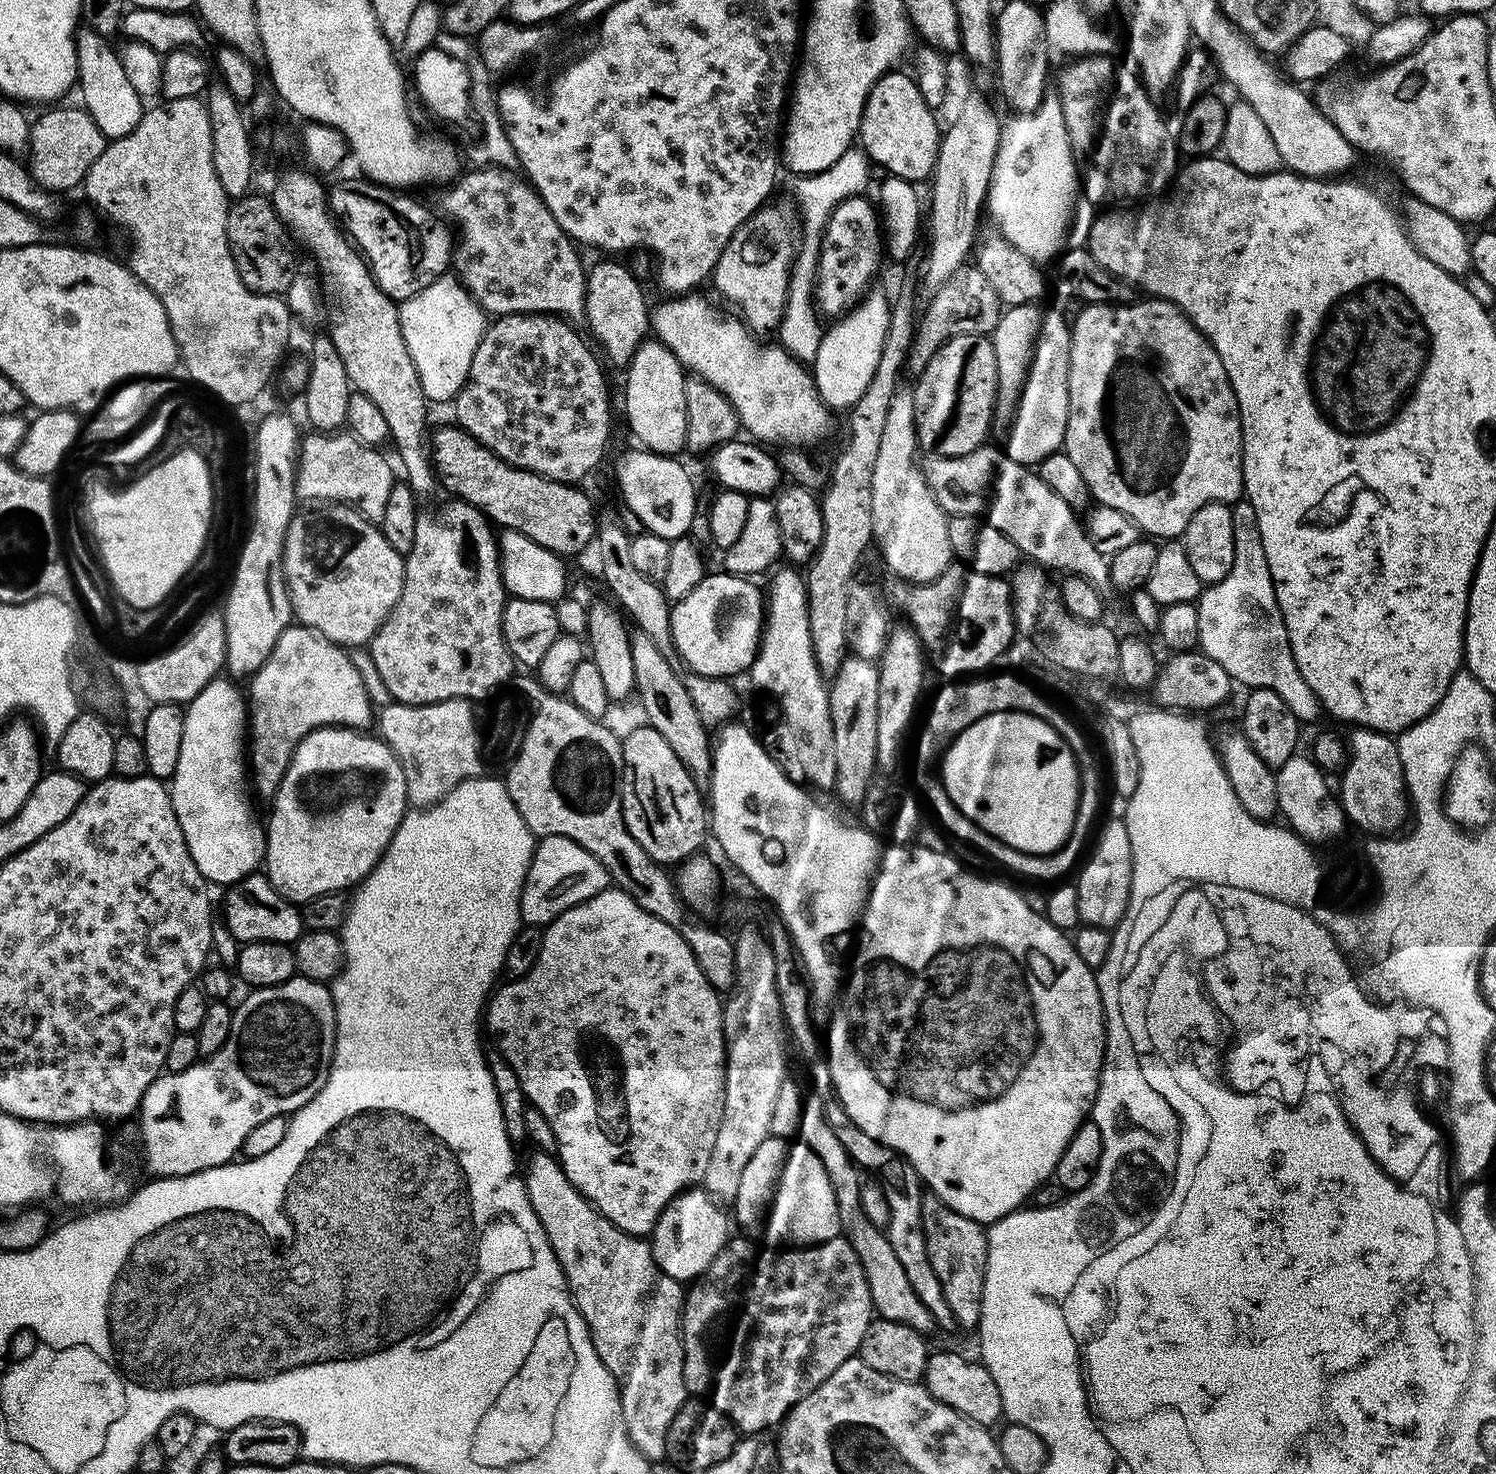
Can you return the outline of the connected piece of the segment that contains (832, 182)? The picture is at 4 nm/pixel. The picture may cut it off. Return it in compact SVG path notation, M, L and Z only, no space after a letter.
M859 147L849 148L834 166L825 172L817 172L811 176L797 179L796 200L800 203L800 212L804 215L804 245L799 245L798 255L788 282L788 298L784 306L784 317L780 319L778 340L797 360L801 362L815 361L820 345L822 328L816 321L818 311L813 303L813 287L816 279L816 266L820 254L820 238L824 235L825 224L833 208L850 196L861 195L868 184L868 168L870 161Z

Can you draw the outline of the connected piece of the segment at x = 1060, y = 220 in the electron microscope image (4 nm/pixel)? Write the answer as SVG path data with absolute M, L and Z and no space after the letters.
M1045 98L1035 112L1016 114L1011 118L1013 120L1003 121L1000 130L1000 145L993 162L986 212L992 215L993 222L1000 227L998 232L1003 239L1026 254L1026 258L1043 262L1051 256L1059 257L1069 246L1080 246L1087 241L1094 219L1094 208L1082 195L1059 99Z

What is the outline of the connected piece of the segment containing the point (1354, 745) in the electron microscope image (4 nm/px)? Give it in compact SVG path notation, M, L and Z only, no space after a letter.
M1357 727L1356 732L1350 739L1350 755L1348 765L1344 768L1340 780L1340 792L1338 788L1338 799L1340 807L1344 810L1344 815L1349 821L1352 820L1360 828L1365 828L1371 834L1392 834L1405 827L1406 821L1410 816L1409 798L1405 791L1404 770L1399 758L1397 741L1391 735L1374 732L1370 728Z

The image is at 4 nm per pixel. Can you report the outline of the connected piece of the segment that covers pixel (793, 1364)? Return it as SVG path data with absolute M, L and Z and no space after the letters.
M835 1236L833 1240L827 1240L824 1244L792 1246L787 1250L761 1246L751 1238L743 1239L729 1239L723 1250L714 1258L714 1262L710 1262L706 1271L687 1289L682 1313L684 1381L689 1393L696 1395L697 1392L700 1395L697 1397L707 1398L711 1407L728 1417L741 1433L756 1434L752 1432L760 1432L763 1428L773 1427L772 1429L775 1429L797 1400L803 1399L806 1394L810 1394L818 1386L822 1386L822 1382L826 1382L826 1378L830 1378L830 1374L834 1374L834 1370L838 1370L838 1366L842 1366L842 1362L853 1359L859 1353L862 1338L866 1338L866 1330L872 1325L874 1309L870 1286L866 1282L862 1262L858 1258L858 1254L854 1254L854 1246L850 1246L850 1242L843 1236Z

